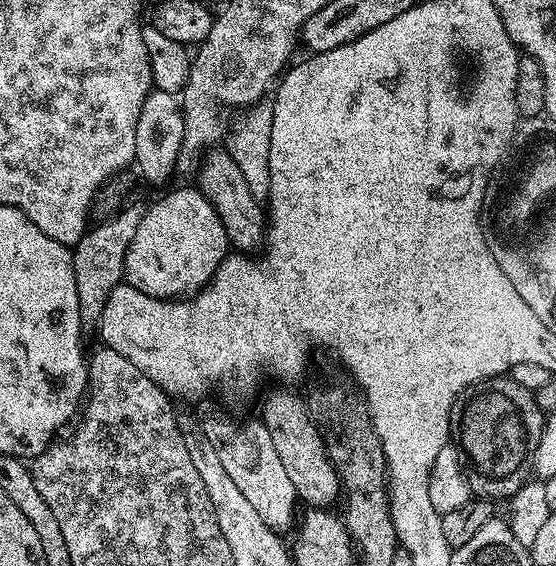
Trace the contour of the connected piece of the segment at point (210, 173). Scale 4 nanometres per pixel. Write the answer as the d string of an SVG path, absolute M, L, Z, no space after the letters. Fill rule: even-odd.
M214 147L203 156L196 170L196 188L212 203L216 215L220 215L220 223L224 223L226 240L235 250L257 250L265 242L267 214L264 212L263 202L252 195L248 182L244 180L244 174L240 167L236 167L236 159L222 147ZM258 245L258 246L257 246Z

